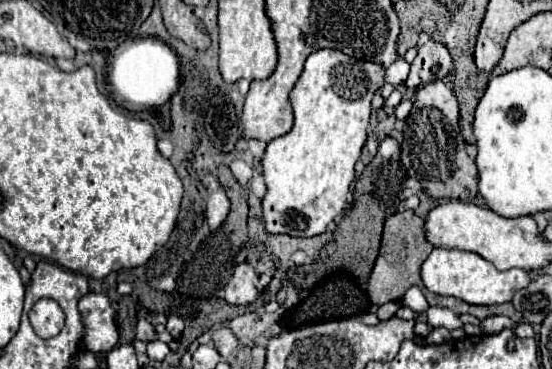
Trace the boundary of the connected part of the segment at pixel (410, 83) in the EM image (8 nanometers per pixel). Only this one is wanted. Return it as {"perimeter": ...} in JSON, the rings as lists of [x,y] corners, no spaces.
{"perimeter":[[[435,40],[419,46],[419,54],[411,64],[409,78],[405,82],[407,88],[427,86],[433,80],[445,80],[453,72],[453,58],[449,50]]]}

